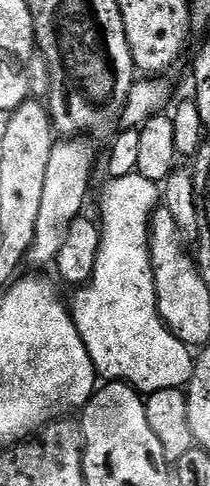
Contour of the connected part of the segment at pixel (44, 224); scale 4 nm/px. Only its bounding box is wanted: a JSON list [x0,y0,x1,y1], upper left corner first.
[26,136,95,266]

